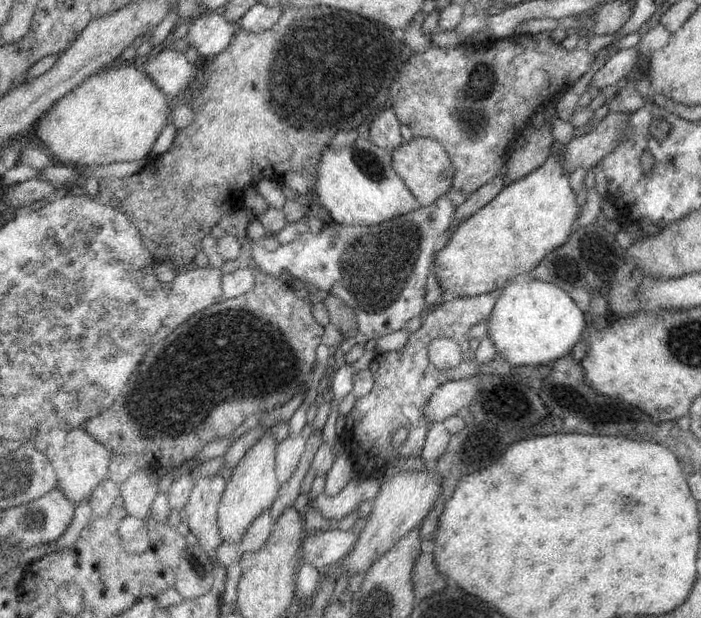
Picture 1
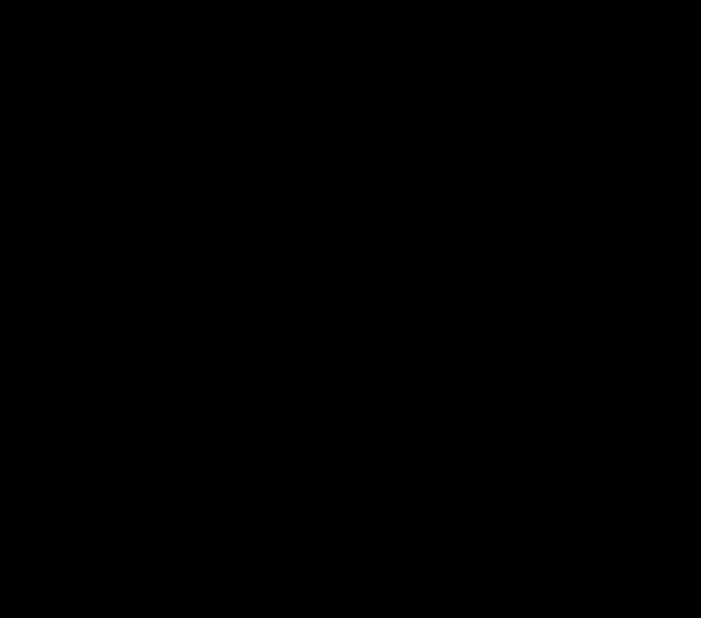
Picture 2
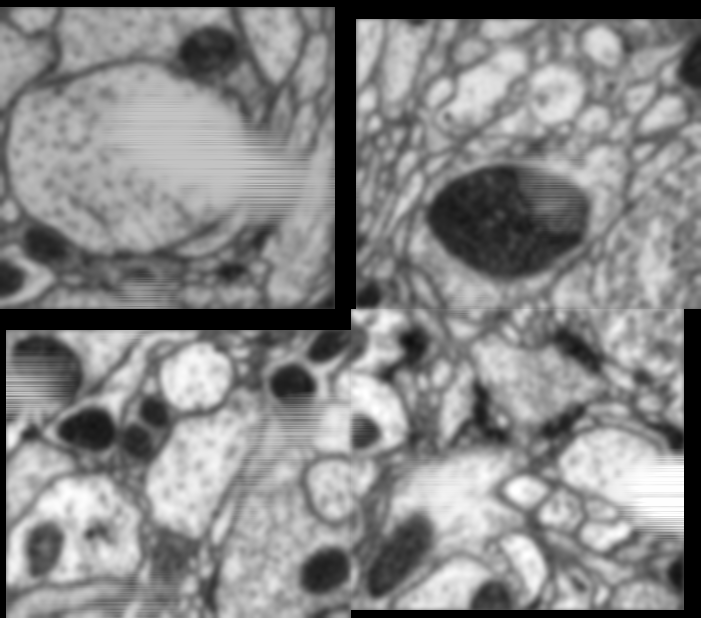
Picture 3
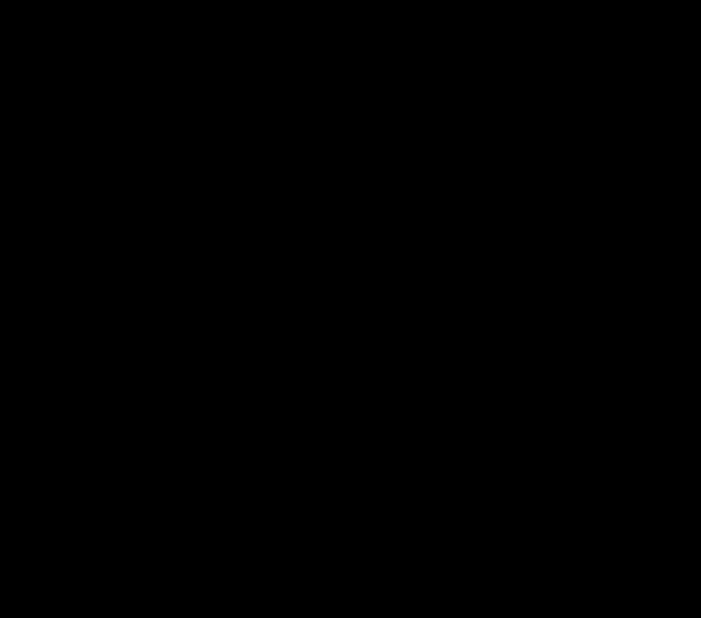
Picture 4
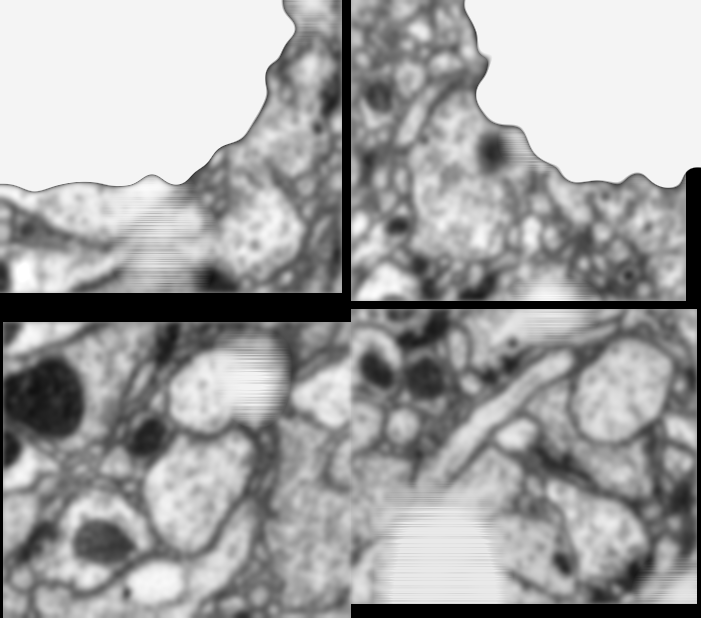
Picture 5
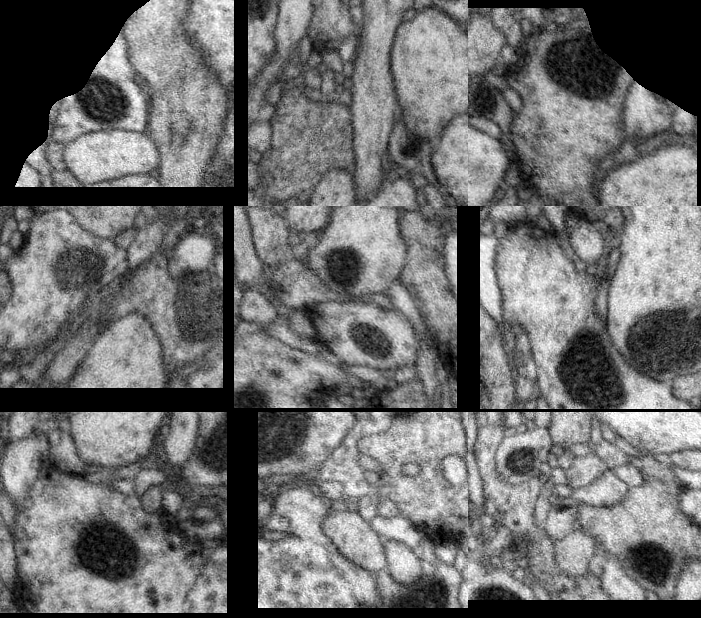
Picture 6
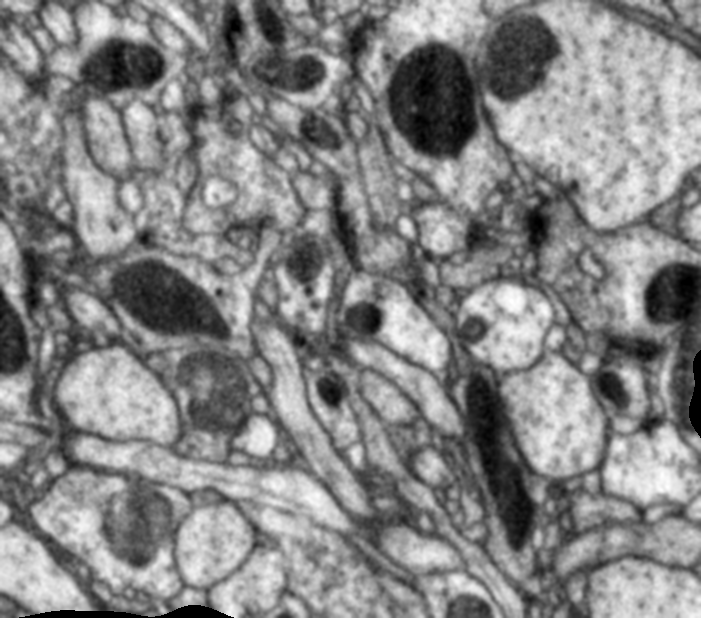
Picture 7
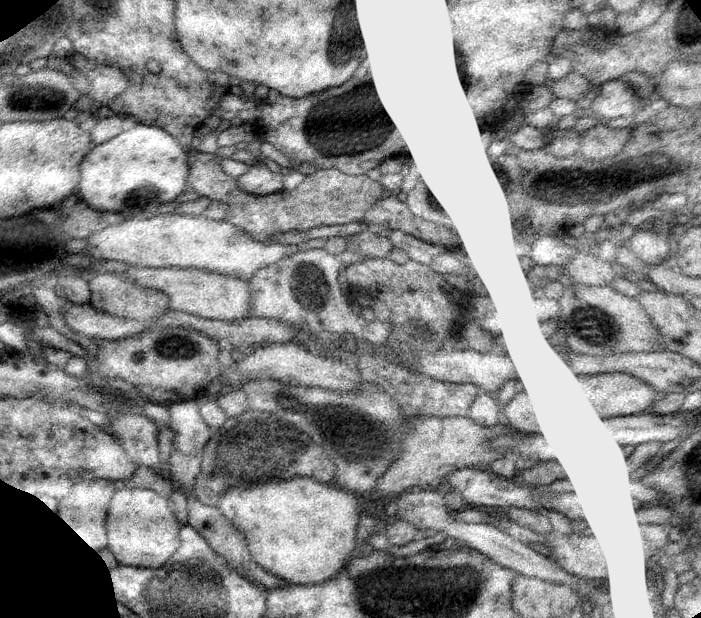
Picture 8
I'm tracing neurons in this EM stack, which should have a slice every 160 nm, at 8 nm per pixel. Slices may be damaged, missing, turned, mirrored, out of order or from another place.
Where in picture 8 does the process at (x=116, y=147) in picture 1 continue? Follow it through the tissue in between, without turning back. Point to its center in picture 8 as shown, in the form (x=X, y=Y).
(x=302, y=533)

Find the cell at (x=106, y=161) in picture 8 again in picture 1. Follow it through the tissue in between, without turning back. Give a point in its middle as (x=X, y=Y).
(x=535, y=321)

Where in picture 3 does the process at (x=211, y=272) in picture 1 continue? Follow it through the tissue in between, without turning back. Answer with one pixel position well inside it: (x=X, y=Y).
(x=571, y=297)

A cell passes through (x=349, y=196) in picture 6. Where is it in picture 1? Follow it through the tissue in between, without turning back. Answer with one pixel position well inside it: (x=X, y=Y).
(x=424, y=168)

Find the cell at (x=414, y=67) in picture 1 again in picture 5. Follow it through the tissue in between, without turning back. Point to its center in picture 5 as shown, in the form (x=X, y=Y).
(x=332, y=541)

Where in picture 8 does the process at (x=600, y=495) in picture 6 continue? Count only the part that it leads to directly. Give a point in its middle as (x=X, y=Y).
(x=614, y=100)

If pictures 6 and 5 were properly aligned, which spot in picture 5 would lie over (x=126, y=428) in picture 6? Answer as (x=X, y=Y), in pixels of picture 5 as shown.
(x=615, y=371)

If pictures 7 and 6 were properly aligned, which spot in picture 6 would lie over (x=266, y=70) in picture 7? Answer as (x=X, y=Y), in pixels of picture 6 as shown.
(x=498, y=487)

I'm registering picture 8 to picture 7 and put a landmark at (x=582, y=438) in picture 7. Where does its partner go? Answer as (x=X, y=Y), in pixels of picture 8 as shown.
(x=2, y=164)

